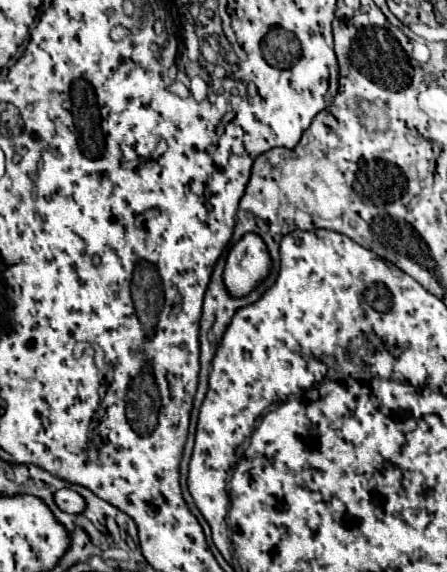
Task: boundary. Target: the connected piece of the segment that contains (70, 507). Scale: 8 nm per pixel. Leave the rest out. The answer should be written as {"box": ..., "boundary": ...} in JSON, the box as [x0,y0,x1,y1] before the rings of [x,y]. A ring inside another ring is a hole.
{"box":[54,489,84,513],"boundary":[[[72,489],[56,491],[54,493],[54,501],[66,513],[82,513],[82,507],[84,507],[84,499],[76,491],[72,491]]]}

